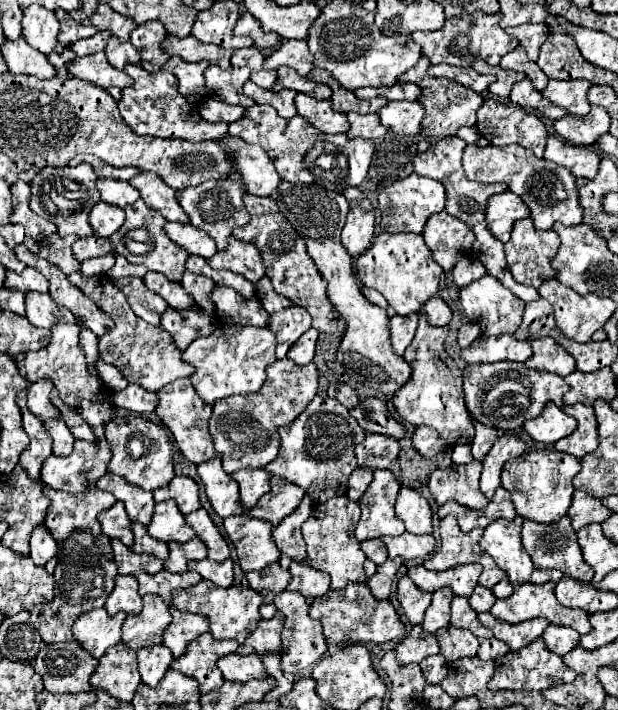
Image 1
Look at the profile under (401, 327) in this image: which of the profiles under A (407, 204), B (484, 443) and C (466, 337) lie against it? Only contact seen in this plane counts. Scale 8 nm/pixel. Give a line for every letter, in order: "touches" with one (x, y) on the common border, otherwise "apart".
A: apart
B: apart
C: apart

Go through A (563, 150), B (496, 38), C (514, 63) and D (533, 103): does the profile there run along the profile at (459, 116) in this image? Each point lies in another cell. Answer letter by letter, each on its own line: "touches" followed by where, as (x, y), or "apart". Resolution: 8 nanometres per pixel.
A: apart
B: touches (427, 57)
C: apart
D: apart

